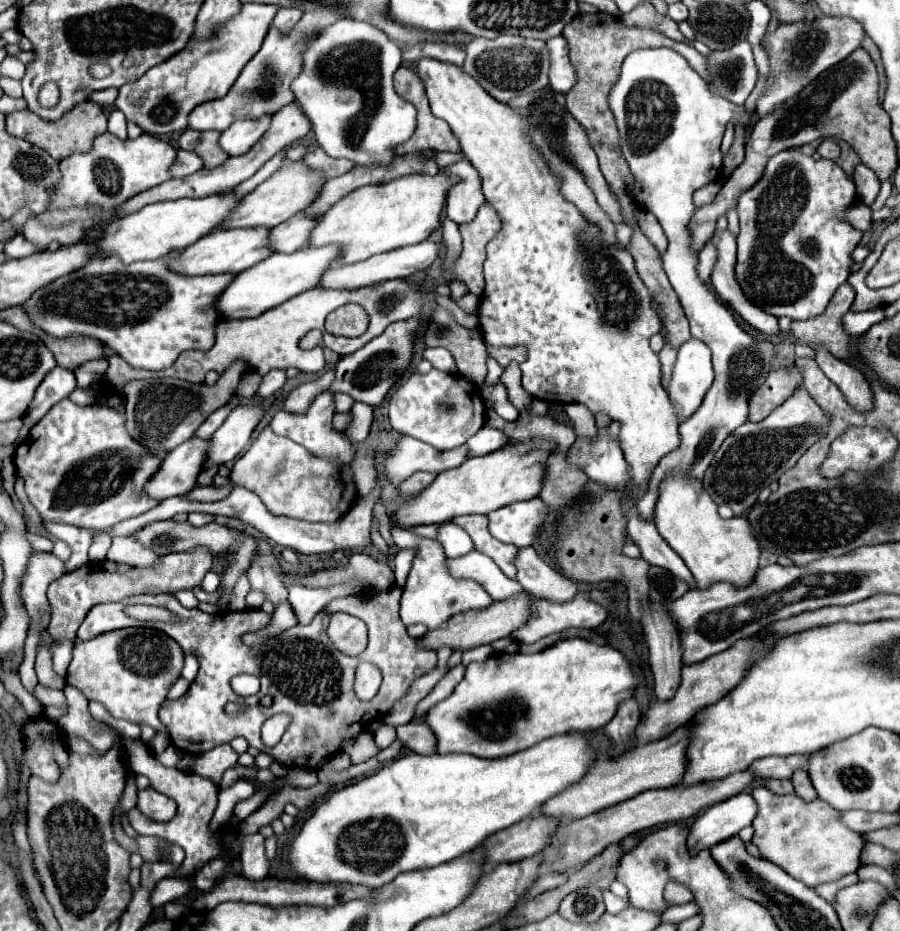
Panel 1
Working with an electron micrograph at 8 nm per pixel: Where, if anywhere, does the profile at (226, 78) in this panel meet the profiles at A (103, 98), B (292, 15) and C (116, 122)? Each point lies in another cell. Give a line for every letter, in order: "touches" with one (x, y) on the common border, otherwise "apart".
A: touches (116, 99)
B: touches (275, 16)
C: touches (122, 112)

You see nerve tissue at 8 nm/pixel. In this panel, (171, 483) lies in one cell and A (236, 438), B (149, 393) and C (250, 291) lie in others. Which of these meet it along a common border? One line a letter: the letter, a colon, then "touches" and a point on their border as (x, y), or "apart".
A: touches (206, 453)
B: touches (179, 444)
C: apart

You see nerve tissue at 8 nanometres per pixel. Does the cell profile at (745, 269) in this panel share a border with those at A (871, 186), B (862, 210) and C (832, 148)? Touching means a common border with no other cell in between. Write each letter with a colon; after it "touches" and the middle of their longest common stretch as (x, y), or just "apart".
A: touches (855, 187)
B: touches (848, 221)
C: touches (827, 159)

